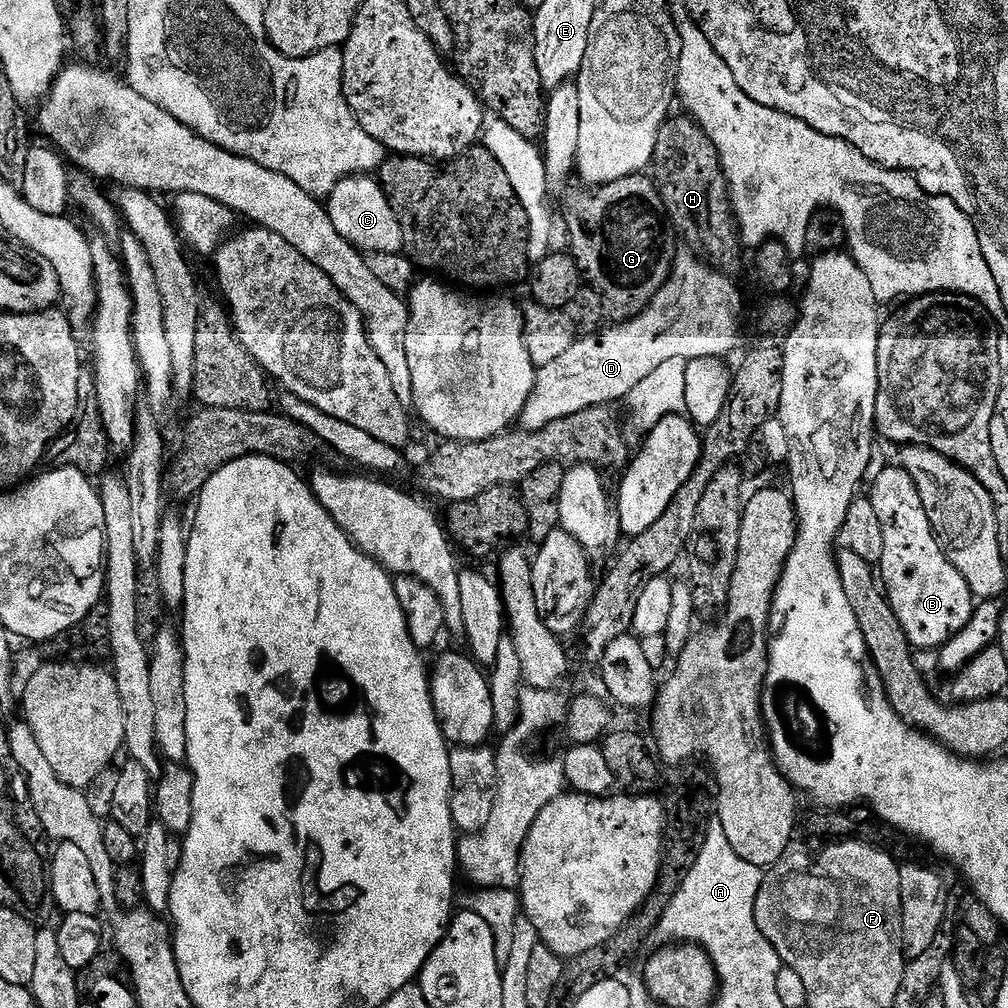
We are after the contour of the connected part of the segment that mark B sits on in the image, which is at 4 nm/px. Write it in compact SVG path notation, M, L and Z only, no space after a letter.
M899 466L893 468L884 468L876 476L876 481L872 484L872 493L870 499L874 506L874 514L878 516L878 522L882 526L882 558L878 561L878 569L880 568L880 576L878 572L878 580L884 583L882 587L883 595L886 597L886 603L892 608L894 618L898 622L898 626L904 631L904 636L907 638L909 645L913 649L933 648L939 650L944 647L947 640L951 640L954 634L958 634L962 630L962 626L966 626L966 622L970 622L972 610L974 607L974 597L970 586L966 586L966 578L962 578L962 574L958 574L958 570L954 570L954 566L950 566L950 562L946 558L946 554L940 548L940 543L936 540L934 530L930 526L930 522L926 518L926 510L922 506L922 498L918 494L918 486L914 486L914 478L910 478L910 474L906 474L906 470Z

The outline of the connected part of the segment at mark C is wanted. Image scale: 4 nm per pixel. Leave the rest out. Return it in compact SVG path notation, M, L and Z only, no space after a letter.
M361 174L339 180L332 193L326 197L326 207L330 214L330 222L334 222L334 230L338 230L338 234L342 234L342 238L346 238L346 242L350 242L353 248L361 253L390 254L403 249L402 230L398 226L398 218L394 210L390 210L390 202L382 190L379 179Z

